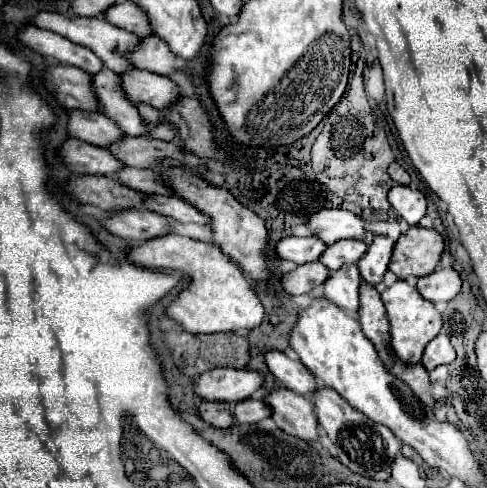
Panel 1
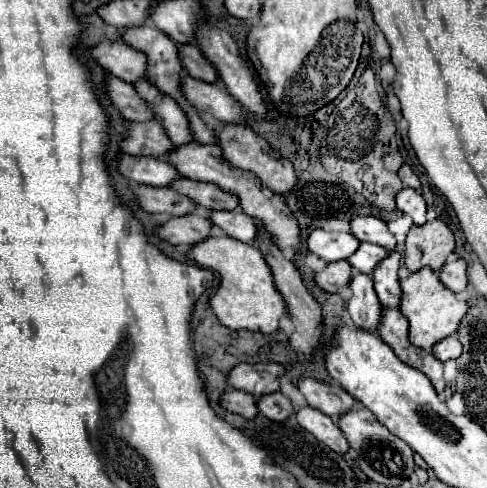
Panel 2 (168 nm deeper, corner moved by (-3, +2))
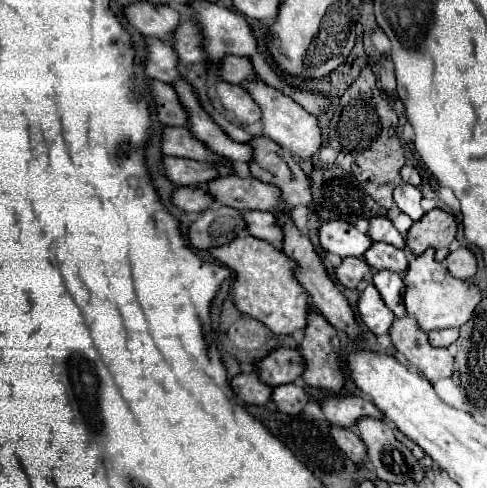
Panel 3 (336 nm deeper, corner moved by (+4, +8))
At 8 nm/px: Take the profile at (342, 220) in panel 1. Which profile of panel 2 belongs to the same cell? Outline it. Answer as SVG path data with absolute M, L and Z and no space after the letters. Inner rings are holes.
M354 216L354 218L350 218L350 234L356 236L360 242L378 244L386 250L396 248L396 240L388 232L386 222L382 222L380 218L374 218L374 216Z

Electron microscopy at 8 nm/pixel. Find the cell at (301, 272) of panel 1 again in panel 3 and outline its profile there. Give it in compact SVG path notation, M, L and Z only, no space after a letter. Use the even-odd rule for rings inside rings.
M345 258L341 266L337 266L335 274L337 280L347 286L347 288L357 288L359 282L363 280L363 276L369 272L369 264L363 258Z

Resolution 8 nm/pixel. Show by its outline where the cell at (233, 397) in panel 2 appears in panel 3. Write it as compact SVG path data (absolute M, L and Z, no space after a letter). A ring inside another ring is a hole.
M257 372L239 374L231 380L231 388L245 404L265 404L271 398L271 386L263 384Z

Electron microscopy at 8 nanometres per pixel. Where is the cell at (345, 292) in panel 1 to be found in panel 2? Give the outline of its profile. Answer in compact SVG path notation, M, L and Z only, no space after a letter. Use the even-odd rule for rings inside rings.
M356 272L352 274L348 288L352 290L352 296L346 300L346 310L356 326L364 330L376 330L380 322L380 302L376 298L372 278L368 274Z

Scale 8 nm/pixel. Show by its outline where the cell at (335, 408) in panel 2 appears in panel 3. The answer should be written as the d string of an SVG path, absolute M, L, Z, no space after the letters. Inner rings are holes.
M345 394L345 396L329 396L321 402L323 414L325 418L341 428L351 428L355 426L357 420L371 416L371 418L381 418L383 420L383 412L373 404L363 400L361 396L353 396L353 394Z

